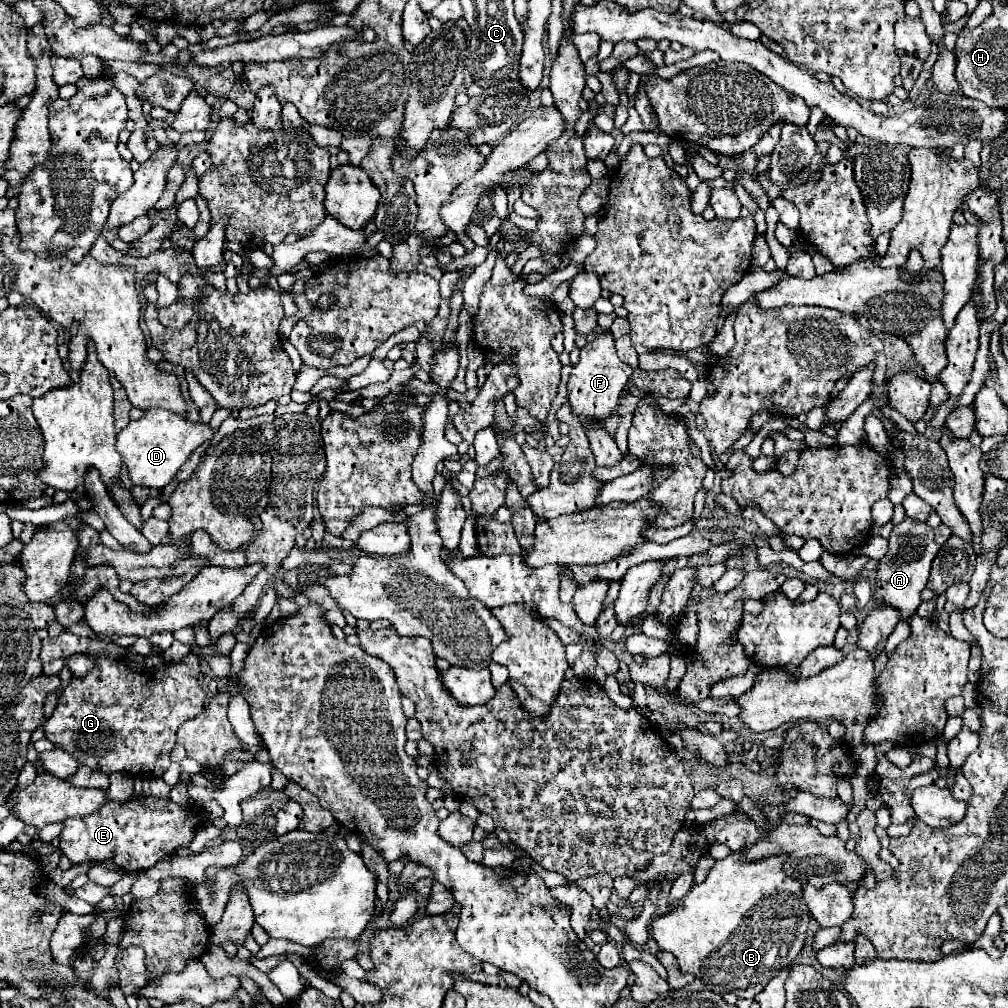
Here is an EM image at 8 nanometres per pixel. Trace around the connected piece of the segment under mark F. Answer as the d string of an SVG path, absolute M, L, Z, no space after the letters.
M598 332L594 340L590 340L580 350L580 360L574 366L568 380L568 400L572 404L572 412L580 418L580 422L588 420L604 420L618 404L618 396L626 386L632 370L618 358L614 350L614 338L610 332Z

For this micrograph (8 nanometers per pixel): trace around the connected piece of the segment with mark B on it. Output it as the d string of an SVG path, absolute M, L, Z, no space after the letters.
M744 850L732 852L724 860L716 860L706 880L694 884L682 898L682 904L652 922L652 938L660 950L672 952L682 972L700 978L710 990L736 992L740 998L754 998L764 986L800 954L810 926L808 906L804 906L802 884L784 874L784 854L768 856L764 860L748 862L742 858Z

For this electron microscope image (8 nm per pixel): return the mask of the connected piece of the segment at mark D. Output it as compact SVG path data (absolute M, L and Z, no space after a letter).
M152 408L138 420L130 420L128 426L118 434L116 450L128 466L130 480L144 488L164 488L182 464L188 462L192 452L212 438L212 430L206 424L194 424L180 414L172 414L164 408Z

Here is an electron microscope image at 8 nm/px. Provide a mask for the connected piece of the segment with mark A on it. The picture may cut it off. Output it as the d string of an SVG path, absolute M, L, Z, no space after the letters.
M906 518L902 524L894 526L888 542L888 554L880 560L882 564L878 566L878 574L876 574L876 594L874 594L874 602L876 604L890 604L894 608L900 610L902 618L908 618L916 612L920 600L920 592L926 588L928 582L928 574L930 574L930 564L934 560L934 556L938 554L938 550L942 548L942 544L950 538L950 528L940 524L937 528L928 528L926 522L914 520L914 518Z

